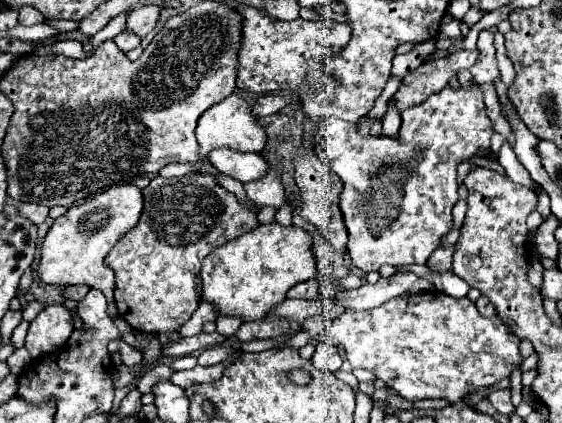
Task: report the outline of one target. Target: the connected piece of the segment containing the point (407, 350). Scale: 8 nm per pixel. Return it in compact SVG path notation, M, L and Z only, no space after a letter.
M436 290L398 296L372 310L348 308L344 314L326 324L326 330L320 338L326 340L326 336L336 346L344 348L352 368L374 372L376 378L384 380L388 388L394 388L402 398L412 402L422 398L444 398L454 404L480 386L492 386L504 378L510 378L512 372L520 370L524 362L518 350L520 338L506 328L500 316L484 318L468 298L452 298Z

